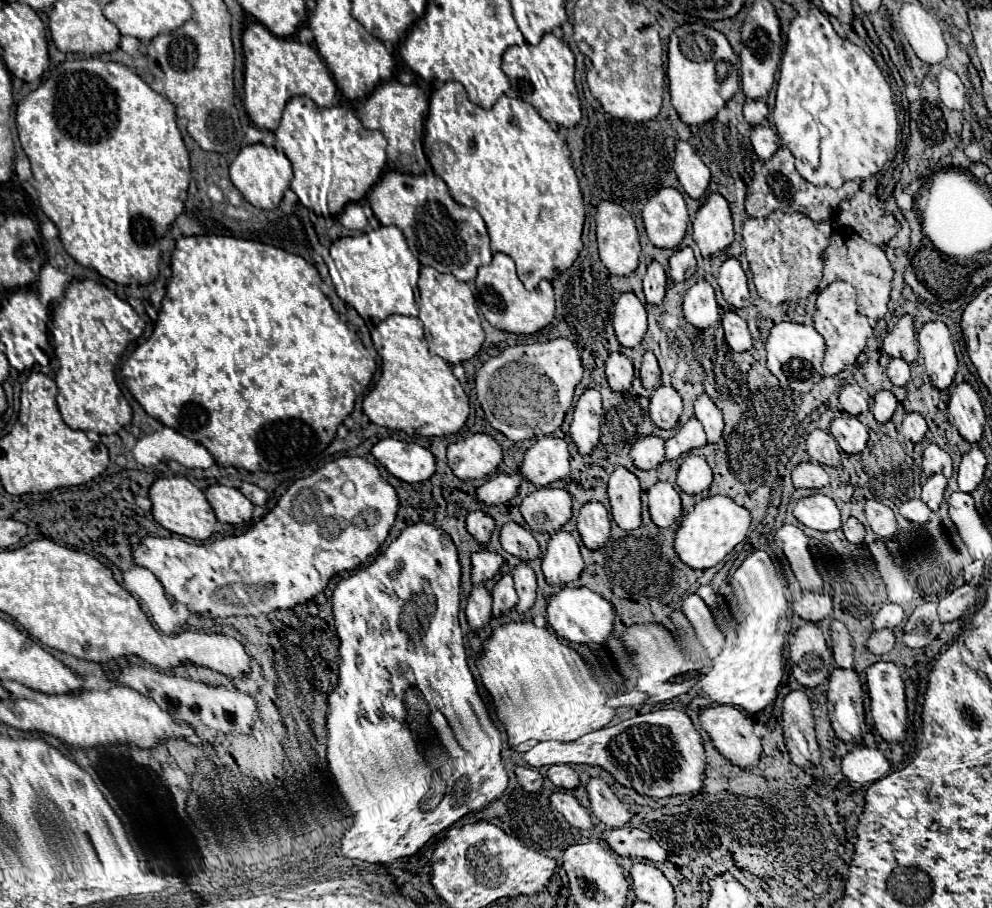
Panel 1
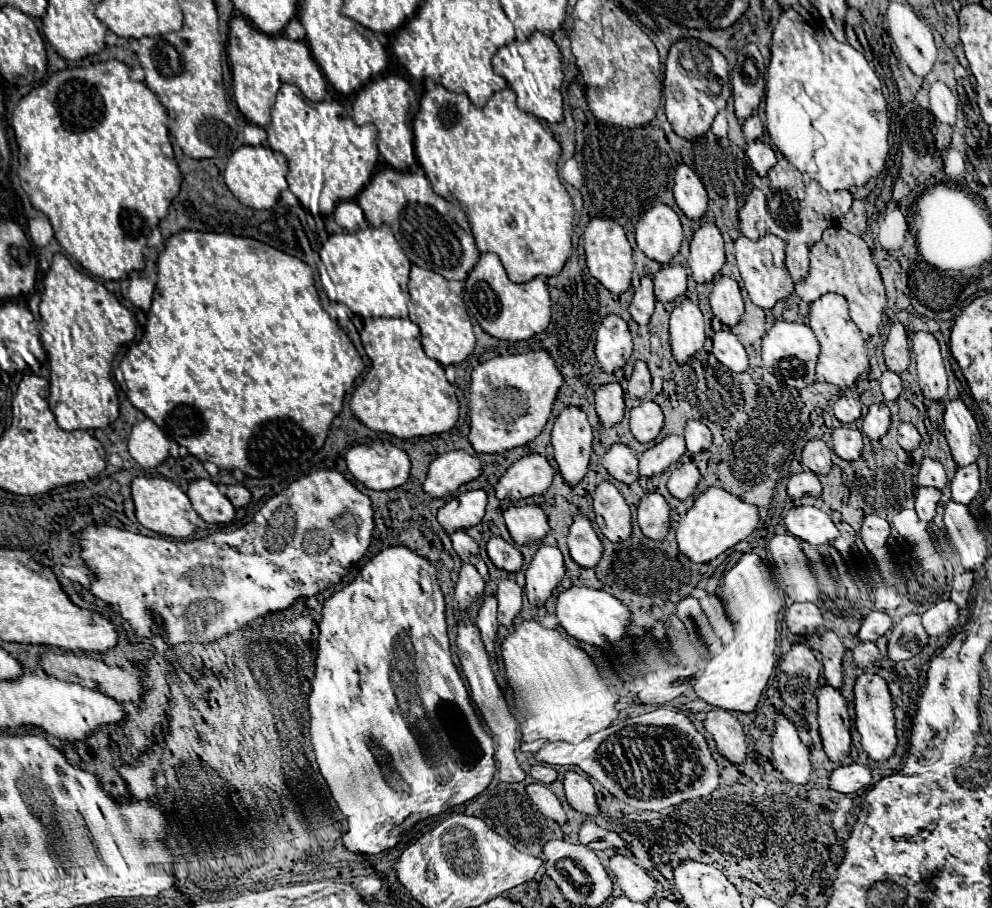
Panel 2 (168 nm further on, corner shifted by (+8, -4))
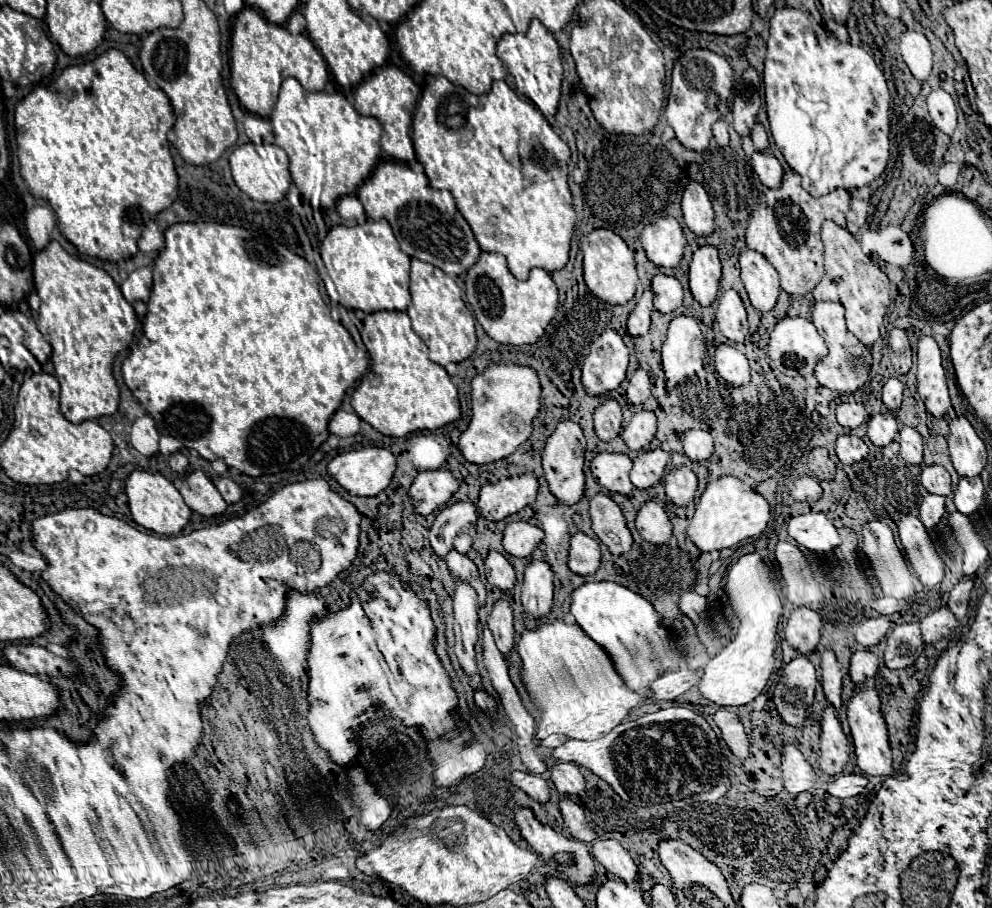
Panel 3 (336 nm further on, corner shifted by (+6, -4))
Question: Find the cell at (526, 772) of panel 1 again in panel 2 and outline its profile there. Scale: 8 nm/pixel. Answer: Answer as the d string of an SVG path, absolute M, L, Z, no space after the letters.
M461 618L457 628L459 628L457 630L457 656L461 660L461 666L463 666L463 672L467 676L467 682L471 686L471 696L473 696L477 708L481 710L487 726L495 734L497 744L499 744L497 754L495 754L497 756L497 762L499 762L499 778L503 782L523 782L527 774L519 768L517 760L515 760L515 746L517 746L517 730L519 730L519 724L511 716L509 706L505 702L505 696L503 696L503 692L501 692L501 688L499 688L499 684L495 680L495 674L491 670L491 662L489 662L487 650L483 646L479 628L477 628L477 624L471 618Z

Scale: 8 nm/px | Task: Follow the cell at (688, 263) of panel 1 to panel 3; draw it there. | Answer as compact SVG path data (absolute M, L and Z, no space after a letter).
M657 274L657 276L653 276L653 296L655 296L653 298L655 308L661 314L671 314L683 302L681 282L677 278L673 278L673 276Z

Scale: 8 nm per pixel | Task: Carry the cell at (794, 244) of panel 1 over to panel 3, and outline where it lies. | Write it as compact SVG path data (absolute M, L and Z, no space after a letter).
M749 248L741 252L739 264L741 264L741 280L753 308L761 312L773 310L781 290L775 268L765 260L765 256Z

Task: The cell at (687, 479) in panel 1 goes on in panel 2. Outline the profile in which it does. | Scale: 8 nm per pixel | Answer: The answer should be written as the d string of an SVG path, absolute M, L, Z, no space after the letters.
M685 462L673 470L673 474L667 482L667 488L669 488L671 496L675 496L679 500L687 500L695 492L695 486L699 480L701 480L699 468L691 462Z

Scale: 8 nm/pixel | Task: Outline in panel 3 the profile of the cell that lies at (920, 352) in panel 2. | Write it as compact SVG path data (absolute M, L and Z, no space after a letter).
M931 336L919 338L917 348L917 392L925 402L927 412L935 418L943 418L951 408L947 378L941 366L941 352Z

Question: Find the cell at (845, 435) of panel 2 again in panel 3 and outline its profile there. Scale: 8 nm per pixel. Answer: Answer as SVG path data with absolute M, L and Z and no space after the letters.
M843 434L837 438L837 458L843 462L843 464L855 464L855 462L861 462L865 460L865 456L869 454L869 448L867 444L855 436L855 434Z

